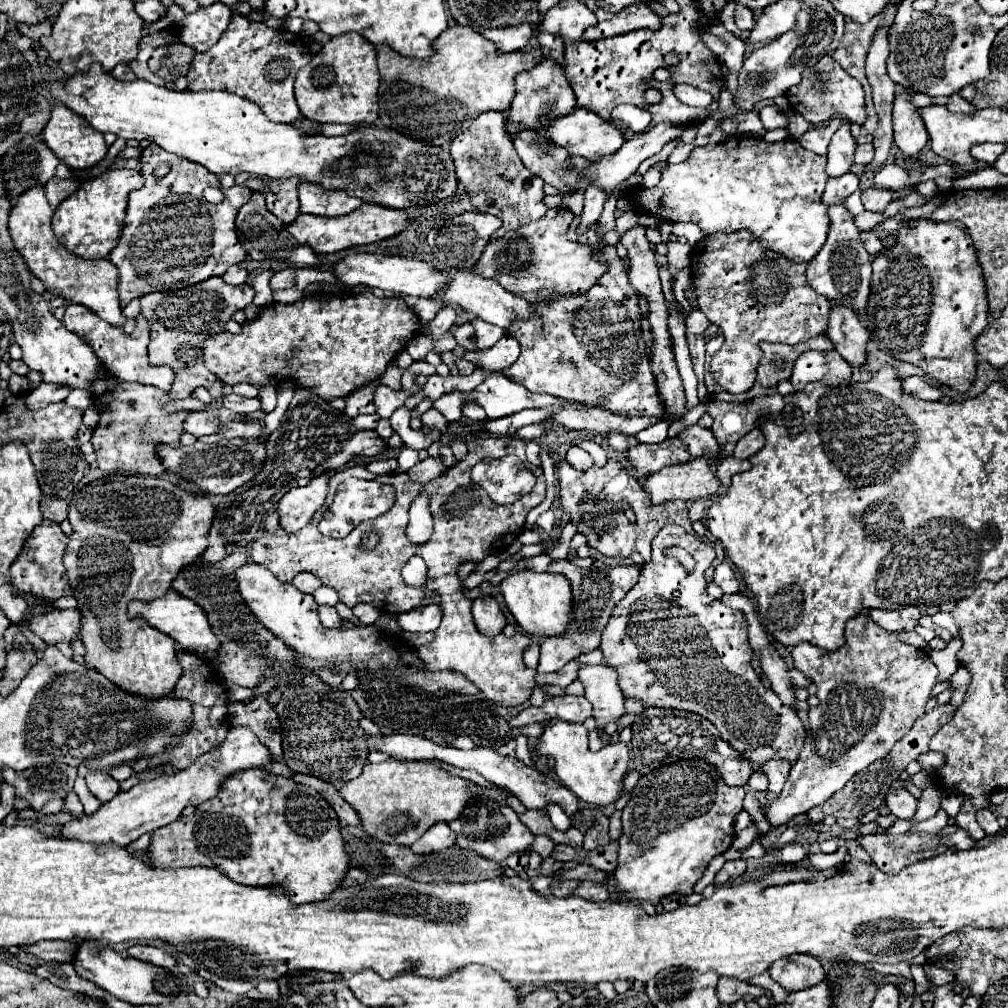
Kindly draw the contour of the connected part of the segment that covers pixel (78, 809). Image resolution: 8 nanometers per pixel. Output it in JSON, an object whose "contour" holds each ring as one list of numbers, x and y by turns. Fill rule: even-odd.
{"contour":[[70,791,70,793,64,797,64,807,62,807,62,811,70,813,72,819,80,819,80,817,84,815,84,807,82,807,82,803,80,803,80,799,78,799,78,795,76,795,74,791]]}

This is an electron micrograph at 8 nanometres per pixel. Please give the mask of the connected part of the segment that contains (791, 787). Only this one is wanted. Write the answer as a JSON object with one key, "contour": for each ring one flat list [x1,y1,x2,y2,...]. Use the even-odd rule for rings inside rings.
{"contour":[[864,613,846,623,846,645,838,651,822,651,810,643,800,643,792,649,796,669,800,669,818,687,820,705,808,711,812,731,806,735,804,749,790,769,790,777,782,795,778,795,764,813,770,825,786,825,792,817,808,813,816,805,822,805,872,761,884,759,894,743,900,741,904,733,908,733,908,729,912,729,914,721,924,713,938,675,936,665,924,653,926,651,902,643,896,633,886,631]]}

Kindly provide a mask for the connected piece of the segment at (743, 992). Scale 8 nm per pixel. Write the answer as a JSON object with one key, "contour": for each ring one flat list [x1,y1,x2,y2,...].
{"contour":[[720,977,718,981,718,999,726,1005,732,1005,744,997,762,997,766,995,766,989,762,987,756,987,756,985,750,985,750,983,744,983,744,981,738,981,738,979,732,979,732,977]]}

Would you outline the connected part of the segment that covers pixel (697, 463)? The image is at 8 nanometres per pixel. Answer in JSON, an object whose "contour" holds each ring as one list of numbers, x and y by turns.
{"contour":[[698,457,688,463,668,465,660,473,644,479,644,489,652,497,652,503,666,501,696,501,718,493,720,481,712,473,708,459]]}

